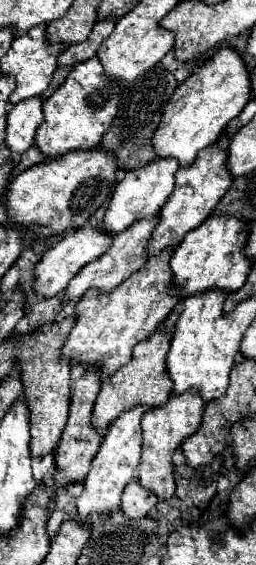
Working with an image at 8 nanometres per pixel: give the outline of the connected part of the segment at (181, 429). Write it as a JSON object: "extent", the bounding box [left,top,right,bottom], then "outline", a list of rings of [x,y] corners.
{"extent":[138,394,206,500],"outline":[[[182,394],[182,398],[170,398],[164,406],[150,408],[142,416],[144,444],[142,444],[142,460],[138,464],[138,480],[142,482],[142,486],[150,488],[160,500],[172,498],[176,490],[172,454],[188,436],[192,436],[198,430],[204,406],[206,404],[202,402],[202,398],[198,398],[198,394]]]}

